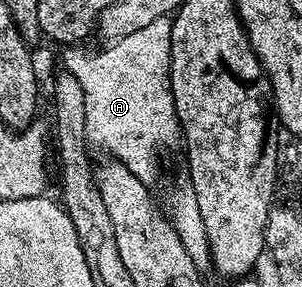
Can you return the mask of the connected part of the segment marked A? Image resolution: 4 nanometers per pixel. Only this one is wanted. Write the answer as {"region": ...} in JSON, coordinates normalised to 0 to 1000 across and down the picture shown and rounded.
{"region":[[[560,56],[513,66],[490,94],[450,108],[450,122],[374,146],[354,185],[265,202],[258,230],[238,240],[265,303],[278,303],[288,495],[411,568],[437,610],[464,610],[480,645],[500,624],[497,568],[543,568],[536,530],[596,449],[563,314],[563,77]]]}

